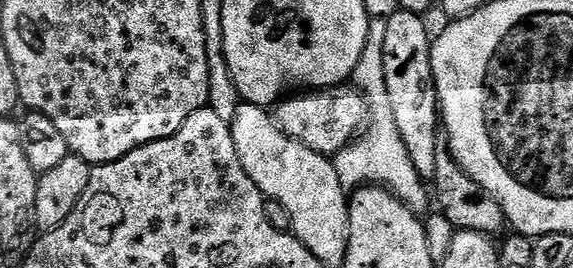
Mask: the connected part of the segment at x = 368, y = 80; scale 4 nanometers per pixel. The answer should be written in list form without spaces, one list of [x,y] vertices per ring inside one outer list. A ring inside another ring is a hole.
[[[372,19],[368,23],[366,47],[362,47],[362,59],[354,67],[350,78],[351,84],[364,95],[368,104],[368,122],[366,128],[355,141],[350,142],[342,151],[334,155],[334,164],[338,179],[345,191],[363,189],[366,185],[379,185],[394,194],[402,204],[413,213],[423,214],[423,209],[430,205],[430,189],[425,178],[414,171],[406,143],[398,135],[398,123],[394,123],[394,111],[390,108],[390,94],[386,91],[386,70],[384,62],[384,45],[386,40],[386,20]]]

